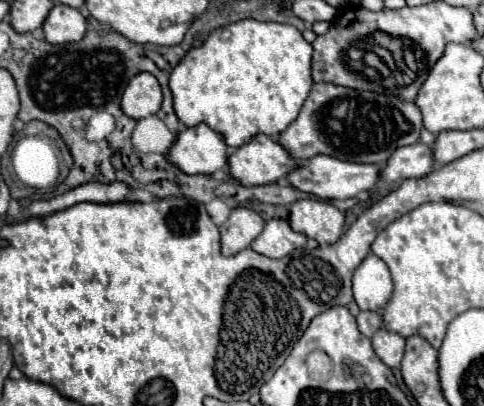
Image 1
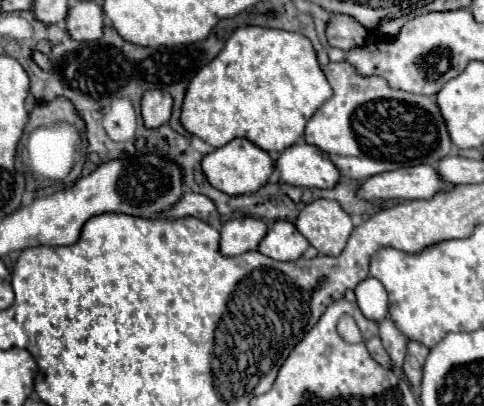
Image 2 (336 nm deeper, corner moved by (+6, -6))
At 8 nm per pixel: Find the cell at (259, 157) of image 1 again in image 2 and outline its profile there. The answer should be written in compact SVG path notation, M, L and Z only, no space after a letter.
M306 142L286 148L274 160L274 166L280 182L300 188L332 188L340 178L340 172L330 162L328 154Z

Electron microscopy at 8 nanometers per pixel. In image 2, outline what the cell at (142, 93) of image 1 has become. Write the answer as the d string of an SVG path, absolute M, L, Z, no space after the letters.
M146 90L142 96L142 118L146 128L158 128L170 120L172 96L164 90Z

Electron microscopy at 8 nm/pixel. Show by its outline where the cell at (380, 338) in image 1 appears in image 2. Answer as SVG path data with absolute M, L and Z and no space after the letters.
M384 318L380 322L380 338L384 344L384 350L390 356L390 362L394 366L396 372L402 370L402 362L406 356L406 338L400 334L400 330L394 326L394 322L390 318Z

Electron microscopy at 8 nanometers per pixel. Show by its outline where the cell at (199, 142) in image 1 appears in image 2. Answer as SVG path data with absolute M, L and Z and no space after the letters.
M234 138L232 142L216 148L214 152L202 158L202 172L214 188L222 190L224 194L238 196L238 194L256 192L260 186L264 186L268 182L268 176L274 172L274 160L270 158L268 152L260 150L246 138Z

